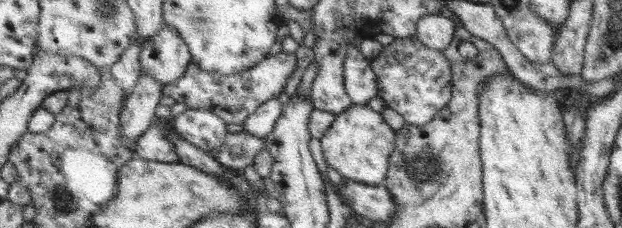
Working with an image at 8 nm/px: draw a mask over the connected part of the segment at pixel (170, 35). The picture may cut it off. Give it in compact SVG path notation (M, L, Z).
M166 20L162 31L142 44L141 72L162 84L174 84L183 76L193 61L189 44L174 31Z

